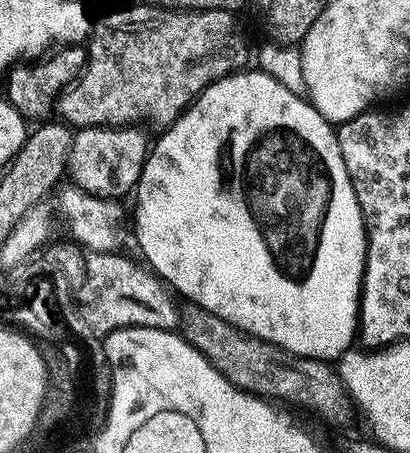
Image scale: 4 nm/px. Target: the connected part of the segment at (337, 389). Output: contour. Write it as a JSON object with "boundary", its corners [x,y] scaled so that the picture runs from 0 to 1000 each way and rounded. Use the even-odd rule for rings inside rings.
{"boundary":[[[485,678],[468,682],[461,695],[456,689],[444,709],[449,751],[461,753],[551,839],[571,845],[576,857],[593,859],[598,868],[622,868],[627,876],[661,881],[673,890],[700,890],[705,896],[734,894],[737,901],[773,912],[785,927],[802,929],[810,938],[849,938],[856,934],[859,916],[863,918],[861,883],[854,879],[849,859],[827,832],[822,817],[802,799],[778,797],[763,788],[727,788],[720,779],[698,775],[668,757],[612,744],[610,737],[551,713],[512,687]]]}

